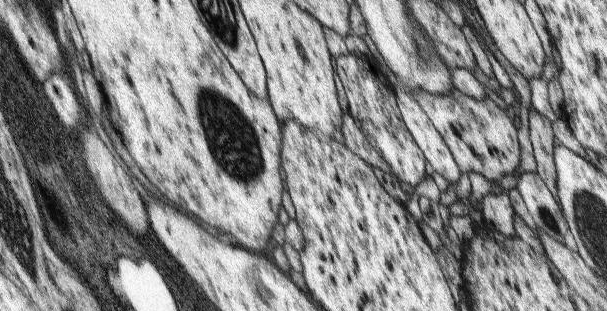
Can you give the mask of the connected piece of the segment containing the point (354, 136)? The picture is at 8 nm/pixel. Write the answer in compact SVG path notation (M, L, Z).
M349 114L342 115L342 127L340 133L344 137L344 146L351 150L361 161L368 161L368 165L374 165L384 173L392 173L390 167L378 156L378 153L366 142L364 135L351 119Z

